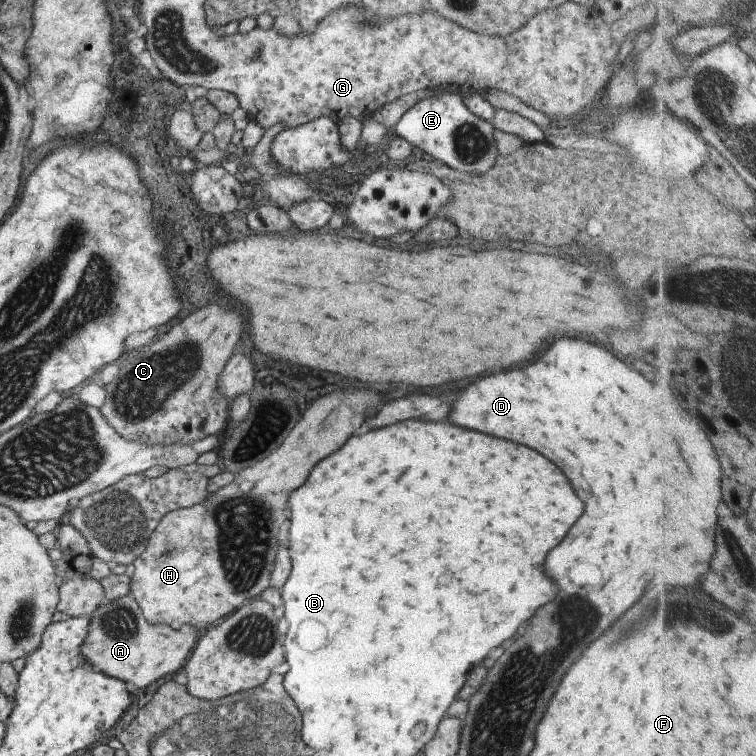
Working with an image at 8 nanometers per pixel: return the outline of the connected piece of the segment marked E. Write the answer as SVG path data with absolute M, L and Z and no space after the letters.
M443 94L425 100L420 99L399 118L397 124L393 126L393 132L398 138L409 142L413 148L419 148L423 153L429 154L453 170L467 172L467 174L483 174L494 166L501 156L497 154L497 147L493 142L493 128L489 122L474 116L465 108L464 96L459 98L455 94Z

